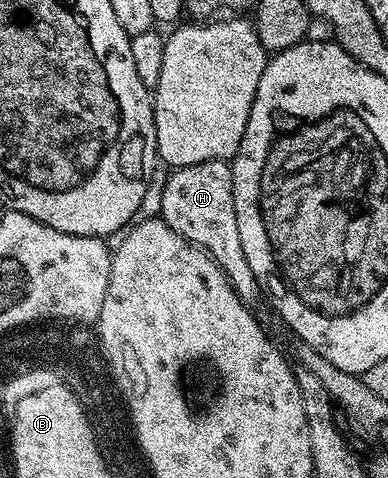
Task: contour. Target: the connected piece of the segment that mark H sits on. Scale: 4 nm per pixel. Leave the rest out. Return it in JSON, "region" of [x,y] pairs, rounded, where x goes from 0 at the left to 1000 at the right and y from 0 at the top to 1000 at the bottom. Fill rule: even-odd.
{"region":[[[536,335],[534,339],[443,354],[425,370],[418,435],[410,452],[412,458],[423,460],[430,475],[451,481],[451,490],[461,490],[508,519],[526,519],[536,536],[575,565],[575,573],[608,611],[634,615],[631,611],[657,603],[652,567],[647,556],[637,556],[637,531],[626,531],[626,515],[616,506],[616,464],[601,421],[601,356],[582,337]]]}

